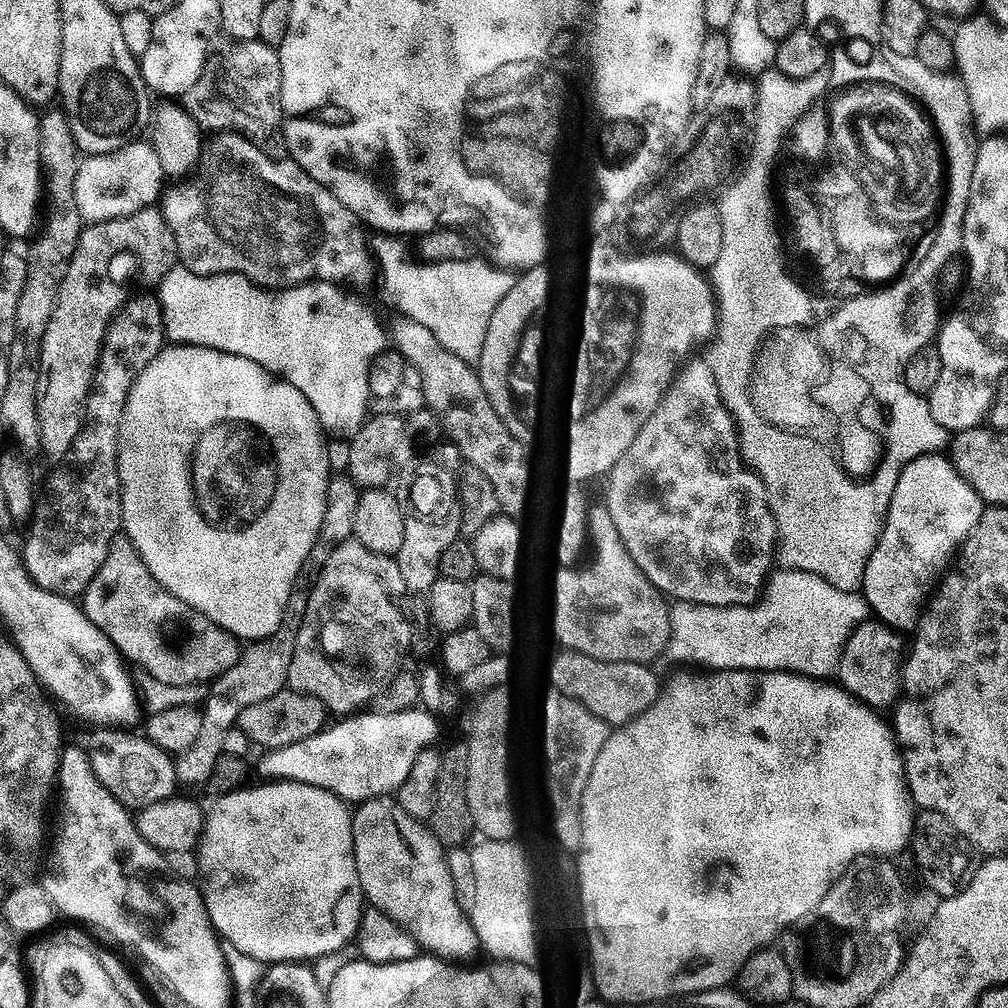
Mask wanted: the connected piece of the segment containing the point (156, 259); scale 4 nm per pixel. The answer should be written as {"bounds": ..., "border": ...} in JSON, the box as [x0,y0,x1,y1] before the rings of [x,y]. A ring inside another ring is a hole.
{"bounds":[38,207,177,462],"border":[[[159,207],[139,208],[122,218],[81,227],[78,246],[74,246],[74,258],[70,258],[70,266],[66,266],[66,278],[62,278],[58,286],[58,298],[54,302],[46,334],[42,334],[42,354],[38,362],[39,451],[45,452],[52,462],[59,462],[66,450],[74,446],[74,438],[78,438],[78,430],[84,425],[84,407],[88,401],[88,393],[94,388],[104,335],[108,333],[112,319],[128,303],[128,287],[131,286],[132,279],[140,275],[144,280],[159,282],[177,264],[174,234]]]}

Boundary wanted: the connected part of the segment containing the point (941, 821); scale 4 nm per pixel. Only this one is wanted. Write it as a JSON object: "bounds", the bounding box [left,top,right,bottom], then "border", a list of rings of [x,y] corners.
{"bounds":[910,811,982,897],"border":[[[917,811],[914,816],[914,831],[910,841],[912,850],[916,850],[916,860],[924,870],[924,876],[930,887],[937,892],[937,897],[953,896],[966,886],[974,878],[976,869],[980,867],[982,860],[976,851],[976,847],[946,818],[937,812]]]}

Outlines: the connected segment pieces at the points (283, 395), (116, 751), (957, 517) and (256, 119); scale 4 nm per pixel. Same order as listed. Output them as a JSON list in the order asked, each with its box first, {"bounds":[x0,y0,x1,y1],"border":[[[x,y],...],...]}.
[{"bounds":[120,345,328,642],"border":[[[192,345],[165,346],[142,370],[134,382],[124,407],[124,422],[120,426],[120,501],[122,502],[122,532],[134,542],[142,562],[154,574],[163,588],[170,590],[182,602],[194,610],[206,614],[219,628],[225,628],[241,642],[264,640],[284,617],[288,599],[297,587],[296,575],[304,568],[308,555],[313,555],[316,540],[320,537],[322,514],[326,514],[326,486],[328,452],[324,449],[325,433],[322,431],[314,410],[294,386],[260,368],[250,358],[238,358],[234,354],[219,352],[213,348],[198,348]]]},{"bounds":[86,726,177,810],"border":[[[104,726],[93,734],[92,741],[86,744],[86,751],[98,782],[102,782],[102,786],[106,786],[106,790],[110,790],[110,794],[114,794],[114,798],[118,798],[118,802],[122,802],[129,810],[139,810],[154,802],[162,802],[177,791],[173,757],[154,746],[142,734],[136,733],[135,736],[132,730]]]},{"bounds":[862,452,985,630],"border":[[[928,452],[917,463],[907,464],[898,476],[898,486],[894,486],[894,494],[883,521],[885,528],[880,532],[864,571],[862,595],[877,619],[900,630],[915,629],[926,601],[933,595],[942,574],[953,563],[954,554],[959,553],[960,545],[970,530],[978,526],[978,518],[982,518],[985,507],[983,498],[947,455]]]},{"bounds":[182,38,282,142],"border":[[[259,38],[229,39],[224,43],[228,44],[209,51],[202,74],[198,74],[198,82],[194,82],[194,86],[190,86],[188,93],[183,96],[182,106],[196,119],[201,129],[235,130],[264,142],[282,124],[280,53],[266,46]]]}]

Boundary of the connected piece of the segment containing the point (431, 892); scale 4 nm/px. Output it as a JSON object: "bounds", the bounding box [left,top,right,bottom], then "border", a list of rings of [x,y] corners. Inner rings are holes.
{"bounds":[352,795,478,958],"border":[[[391,795],[361,800],[352,812],[354,862],[369,905],[394,918],[428,952],[464,958],[478,952],[475,932],[454,895],[445,861],[446,848],[422,820],[410,818]]]}

